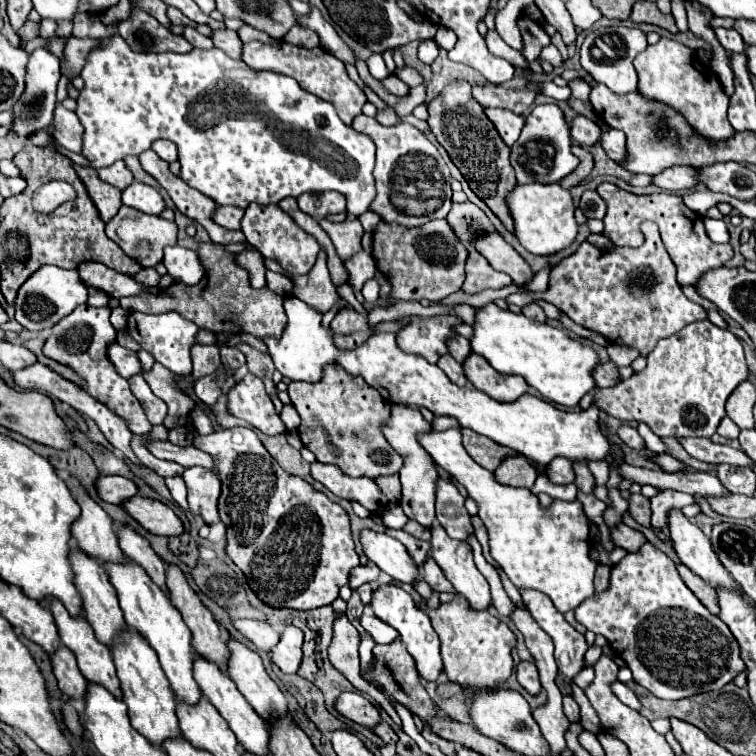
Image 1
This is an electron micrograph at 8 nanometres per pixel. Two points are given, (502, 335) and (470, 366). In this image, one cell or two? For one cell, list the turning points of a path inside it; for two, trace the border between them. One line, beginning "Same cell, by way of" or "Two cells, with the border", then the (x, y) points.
Two cells, with the border (473, 353), (486, 358), (502, 374), (521, 376), (531, 386), (532, 392)

